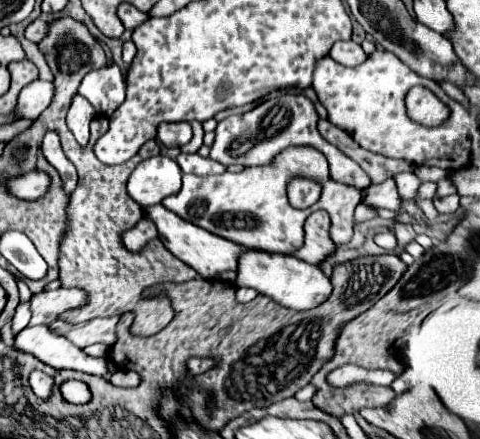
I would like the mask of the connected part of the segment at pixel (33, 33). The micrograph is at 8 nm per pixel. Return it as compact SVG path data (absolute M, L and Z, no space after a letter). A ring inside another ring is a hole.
M35 19L33 23L29 23L27 25L27 29L25 29L25 37L29 39L29 41L35 41L35 43L39 43L39 39L43 39L45 33L47 31L47 23L45 21L41 21L41 19Z

